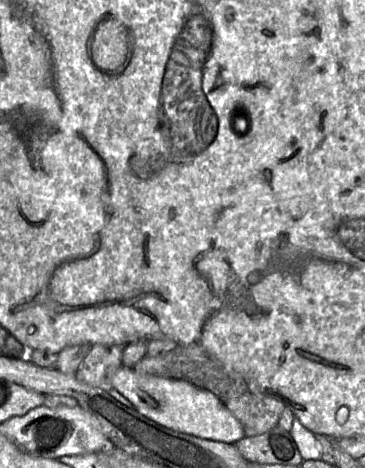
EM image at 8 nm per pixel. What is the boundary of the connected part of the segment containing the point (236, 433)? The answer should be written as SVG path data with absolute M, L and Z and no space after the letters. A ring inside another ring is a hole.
M121 366L112 378L112 387L129 399L140 414L169 429L230 444L246 437L241 423L215 394L188 381L139 374Z

